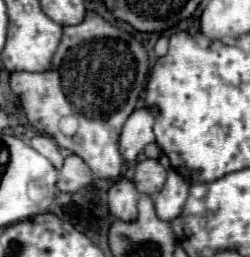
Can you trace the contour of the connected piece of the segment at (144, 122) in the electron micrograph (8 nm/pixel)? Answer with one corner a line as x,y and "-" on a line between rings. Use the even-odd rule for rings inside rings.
139,108
127,118
119,140
119,150
125,160
135,160
137,154
147,144
155,142
155,136
153,136
155,120
157,120
155,108

